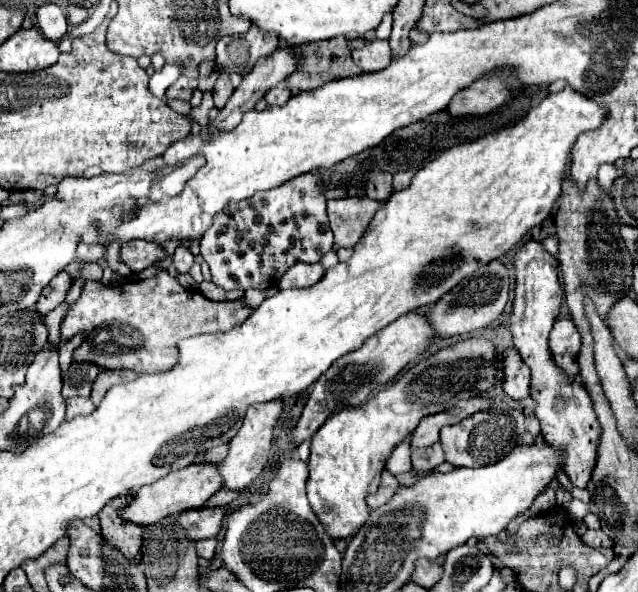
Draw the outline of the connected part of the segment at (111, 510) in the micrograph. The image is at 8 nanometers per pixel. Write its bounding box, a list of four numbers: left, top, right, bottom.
[98,494,142,560]

